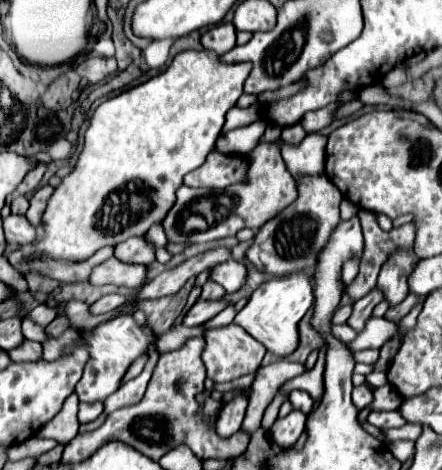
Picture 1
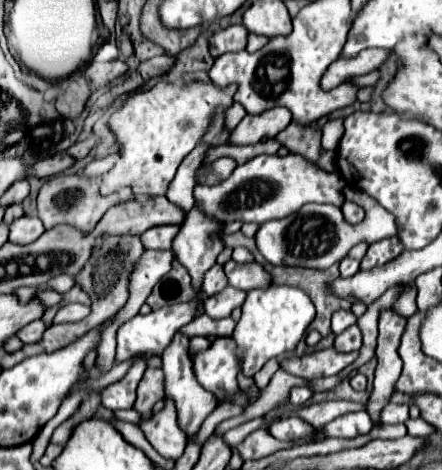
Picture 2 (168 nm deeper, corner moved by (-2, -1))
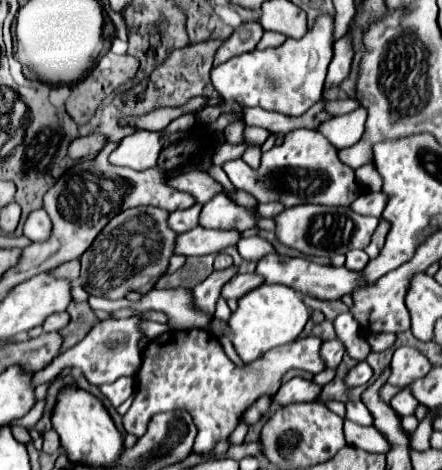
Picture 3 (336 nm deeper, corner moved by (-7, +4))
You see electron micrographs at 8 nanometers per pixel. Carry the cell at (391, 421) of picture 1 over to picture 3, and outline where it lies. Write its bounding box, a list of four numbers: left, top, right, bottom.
[391,388,417,416]

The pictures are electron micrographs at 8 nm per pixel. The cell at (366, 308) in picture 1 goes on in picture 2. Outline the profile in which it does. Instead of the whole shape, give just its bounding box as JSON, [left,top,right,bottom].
[334,323,362,351]

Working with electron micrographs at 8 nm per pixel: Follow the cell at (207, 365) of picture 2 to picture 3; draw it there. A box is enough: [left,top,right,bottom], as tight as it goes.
[121,330,325,454]

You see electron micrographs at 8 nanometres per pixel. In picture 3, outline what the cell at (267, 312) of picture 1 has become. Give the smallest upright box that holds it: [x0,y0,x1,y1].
[229,284,309,362]

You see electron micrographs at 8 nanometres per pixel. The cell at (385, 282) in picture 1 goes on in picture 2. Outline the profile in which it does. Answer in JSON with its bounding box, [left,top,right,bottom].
[366,309,406,425]

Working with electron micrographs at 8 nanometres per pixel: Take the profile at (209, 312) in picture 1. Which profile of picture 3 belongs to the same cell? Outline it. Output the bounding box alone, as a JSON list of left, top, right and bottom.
[221,274,265,300]

